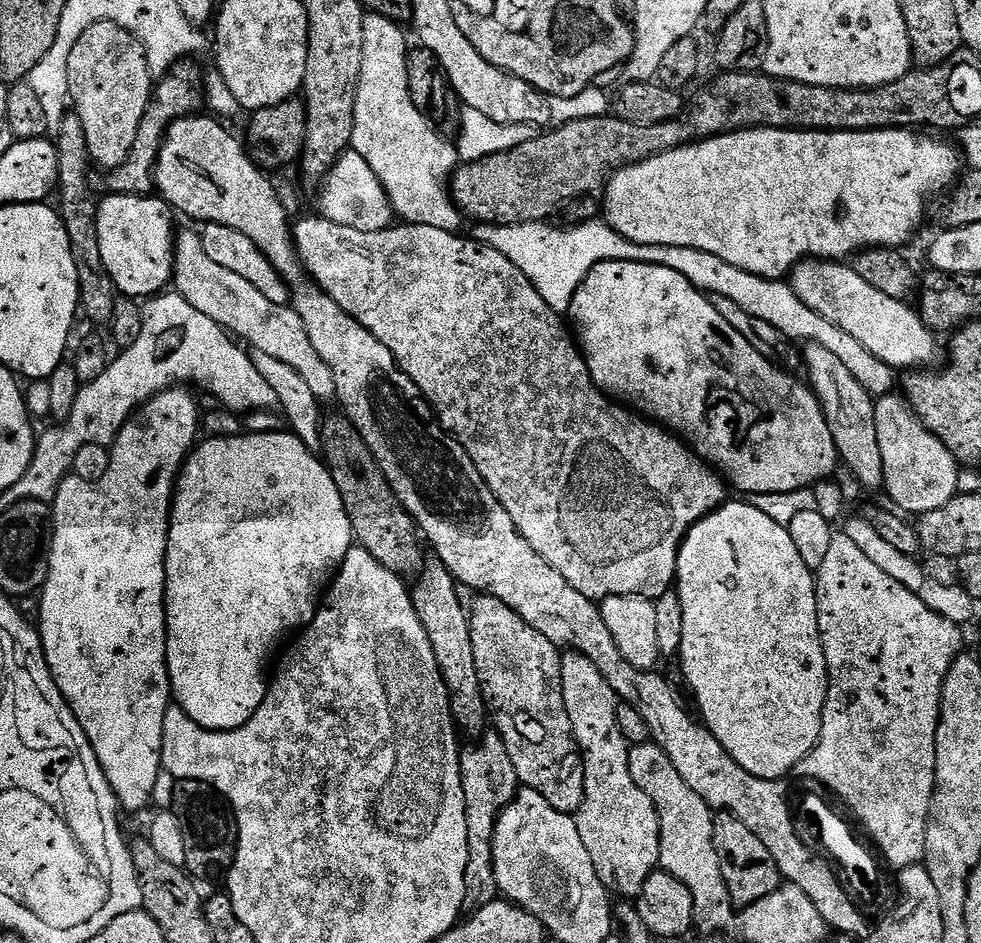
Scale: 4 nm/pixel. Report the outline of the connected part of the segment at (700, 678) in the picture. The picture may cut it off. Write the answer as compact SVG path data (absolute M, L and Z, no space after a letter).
M725 502L715 508L709 516L704 516L686 534L680 544L674 591L682 602L682 646L678 653L678 661L684 667L684 680L700 707L699 715L703 723L722 742L726 754L742 766L750 774L763 780L784 780L787 772L795 773L800 764L811 752L822 734L822 714L828 693L828 667L826 654L820 637L818 626L818 606L816 605L816 577L810 566L802 560L787 527L774 522L749 502L731 504Z

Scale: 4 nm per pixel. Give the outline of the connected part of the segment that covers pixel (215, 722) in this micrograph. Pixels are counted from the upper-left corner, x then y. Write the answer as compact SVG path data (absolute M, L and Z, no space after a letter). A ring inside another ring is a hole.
M290 430L249 431L240 436L214 436L204 441L197 443L188 459L184 461L172 497L172 518L168 521L168 549L166 550L166 586L164 587L164 613L168 631L166 658L168 659L168 680L172 684L172 696L178 707L187 716L194 718L198 726L208 728L212 732L229 732L235 728L241 728L256 713L258 706L262 706L269 686L266 676L264 680L264 667L267 666L272 651L283 642L284 636L291 637L297 630L303 630L312 623L330 581L335 577L346 554L354 547L354 537L350 518L346 514L346 506L342 506L342 494L338 494L338 486L334 486L334 478L328 471L327 464Z

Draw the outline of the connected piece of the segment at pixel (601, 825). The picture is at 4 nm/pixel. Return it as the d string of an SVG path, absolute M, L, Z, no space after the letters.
M565 651L561 655L560 665L566 714L570 714L572 733L584 759L584 797L580 811L575 813L578 834L582 834L582 843L590 853L590 862L594 862L594 870L598 870L598 878L602 878L609 893L617 897L620 895L620 898L635 898L640 895L642 886L646 886L646 878L657 871L660 863L660 815L654 802L630 774L630 746L626 738L622 738L622 730L618 727L618 697L610 682L602 678L598 666L594 666L590 658L578 651Z

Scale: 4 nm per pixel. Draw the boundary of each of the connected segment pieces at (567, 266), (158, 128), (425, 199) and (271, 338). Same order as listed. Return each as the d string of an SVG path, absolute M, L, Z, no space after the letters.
M600 218L588 220L584 224L563 227L555 228L552 222L541 222L539 224L477 223L473 227L476 229L470 232L470 236L471 239L476 240L478 243L485 244L502 254L506 254L506 258L510 258L510 262L514 262L514 266L518 266L518 270L522 270L522 274L526 274L526 278L530 278L530 282L534 282L534 290L538 290L538 294L542 294L542 298L546 298L546 306L550 306L550 310L555 312L567 313L574 294L578 290L578 286L582 286L586 274L590 274L590 270L594 270L594 266L598 266L602 262L607 260L633 260L643 264L657 264L658 266L666 266L670 270L678 270L678 274L682 274L682 278L689 280L695 288L700 289L705 294L716 294L730 298L746 314L752 316L753 320L770 322L770 326L774 326L781 337L789 336L792 340L804 340L803 342L808 344L826 346L826 350L838 354L842 366L846 366L846 370L850 370L850 374L854 374L854 378L858 378L858 382L862 382L864 389L872 393L873 397L879 398L889 395L895 389L892 388L895 384L897 387L897 369L891 368L889 364L882 363L878 358L874 358L874 354L870 354L870 350L866 350L866 346L862 346L862 342L850 338L850 334L846 334L846 330L838 330L838 326L834 326L834 322L826 322L826 318L822 318L822 314L818 314L810 306L806 306L806 302L802 302L802 298L798 298L798 294L792 289L791 283L784 280L767 280L758 274L750 274L738 266L730 266L730 262L722 262L722 258L714 258L714 254L710 254L706 250L694 250L682 246L635 244L626 239L625 236L619 236L607 222Z
M192 58L181 60L155 85L152 101L148 104L146 114L142 118L142 126L138 126L138 138L134 138L134 146L126 162L122 162L107 173L109 193L142 196L153 191L156 160L159 158L161 146L164 145L164 135L168 133L168 127L183 116L197 115L205 107L206 79L204 80L196 62Z
M368 14L364 17L362 34L362 74L354 102L354 134L350 145L351 151L362 154L370 162L370 170L378 174L378 182L386 190L393 213L401 221L409 224L429 224L435 228L445 227L449 230L459 229L462 216L459 211L448 212L450 204L446 195L446 184L440 179L451 177L454 169L461 163L456 152L456 145L449 137L442 136L440 131L414 106L408 89L408 53L410 43L404 37L405 29L395 20L385 16Z
M199 231L184 232L181 236L179 233L174 240L174 251L176 261L172 267L172 279L175 291L186 298L186 302L190 302L198 314L206 314L206 318L220 325L233 337L239 338L245 345L253 344L251 347L255 351L270 354L272 358L278 358L278 362L286 362L286 366L294 366L294 370L302 374L310 390L322 402L337 399L334 374L330 374L330 366L326 366L322 354L318 354L314 348L302 318L294 309L287 303L270 302L270 298L266 298L262 290L250 286L246 278L213 262L206 255Z

